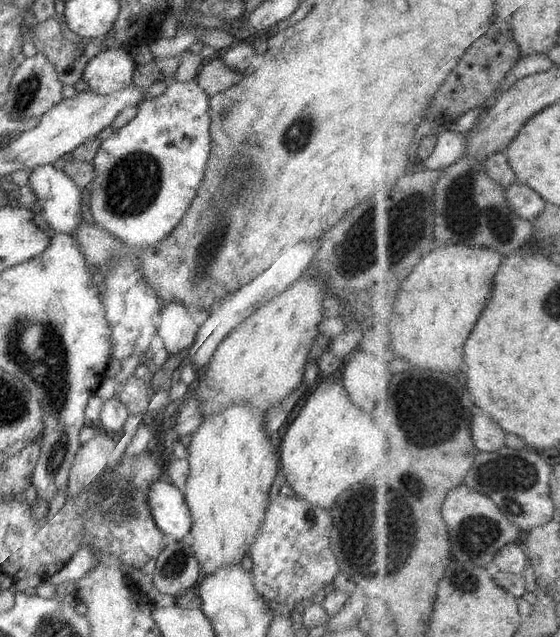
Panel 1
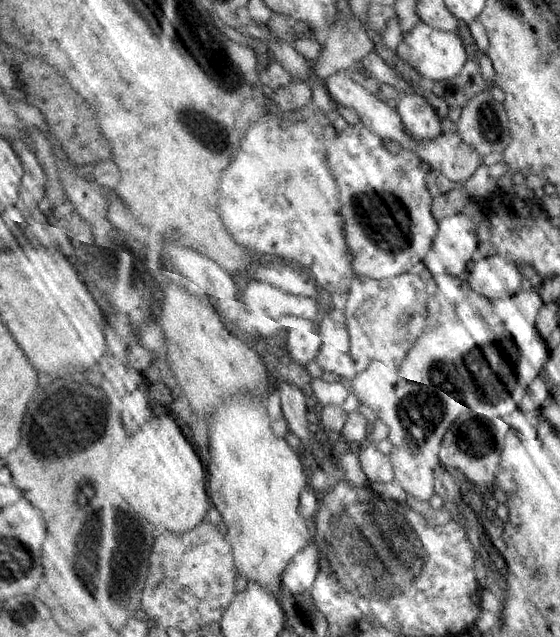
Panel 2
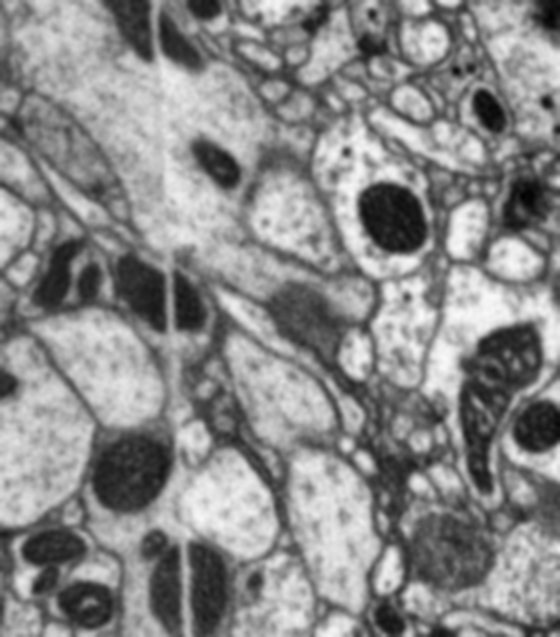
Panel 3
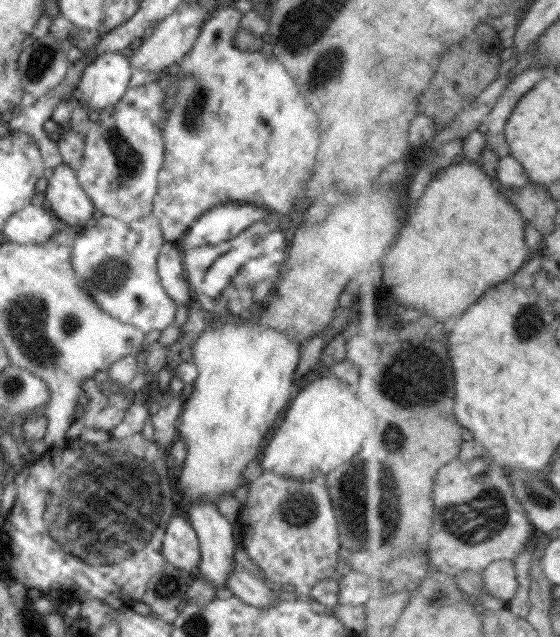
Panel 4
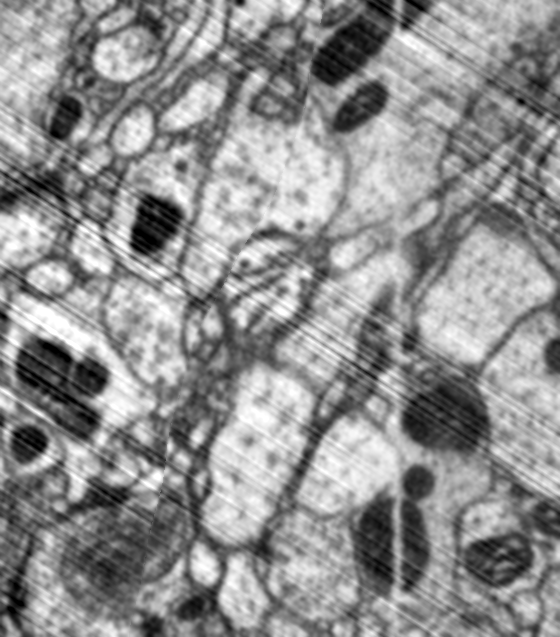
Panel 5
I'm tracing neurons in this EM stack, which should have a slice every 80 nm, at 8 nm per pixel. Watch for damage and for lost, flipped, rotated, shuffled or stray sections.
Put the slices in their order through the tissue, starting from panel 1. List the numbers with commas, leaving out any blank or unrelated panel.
1, 3, 2, 5, 4

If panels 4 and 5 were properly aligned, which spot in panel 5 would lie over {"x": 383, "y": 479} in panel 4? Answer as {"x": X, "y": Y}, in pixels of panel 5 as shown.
{"x": 407, "y": 513}

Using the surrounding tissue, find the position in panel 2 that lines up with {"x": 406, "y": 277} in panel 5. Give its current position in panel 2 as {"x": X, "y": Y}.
{"x": 114, "y": 277}

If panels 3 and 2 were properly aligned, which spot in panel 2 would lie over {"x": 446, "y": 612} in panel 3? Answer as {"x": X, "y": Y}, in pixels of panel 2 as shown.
{"x": 361, "y": 609}

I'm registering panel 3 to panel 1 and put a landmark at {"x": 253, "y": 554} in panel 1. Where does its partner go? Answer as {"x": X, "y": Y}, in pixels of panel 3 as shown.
{"x": 314, "y": 613}

